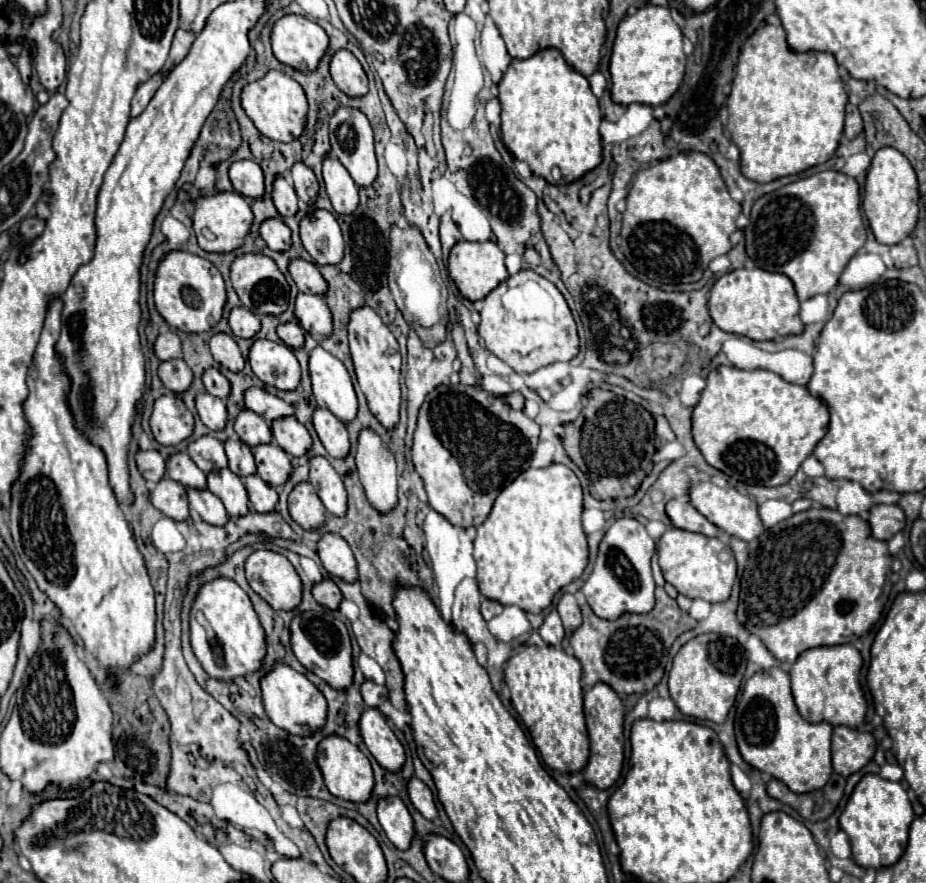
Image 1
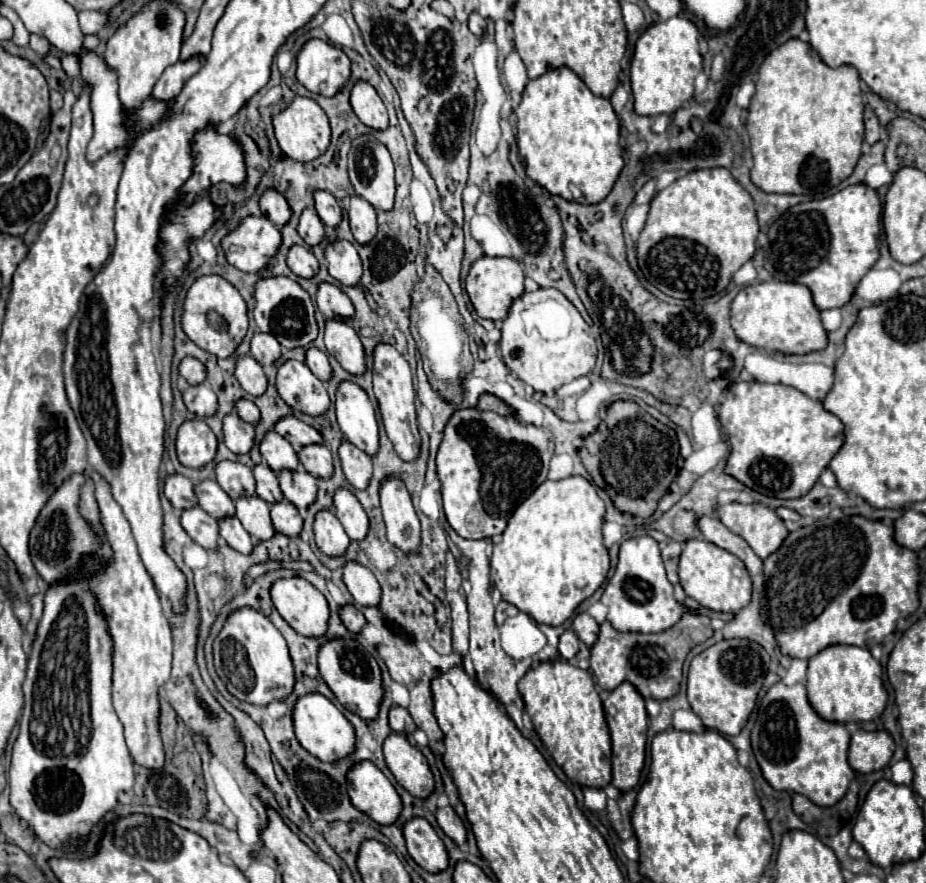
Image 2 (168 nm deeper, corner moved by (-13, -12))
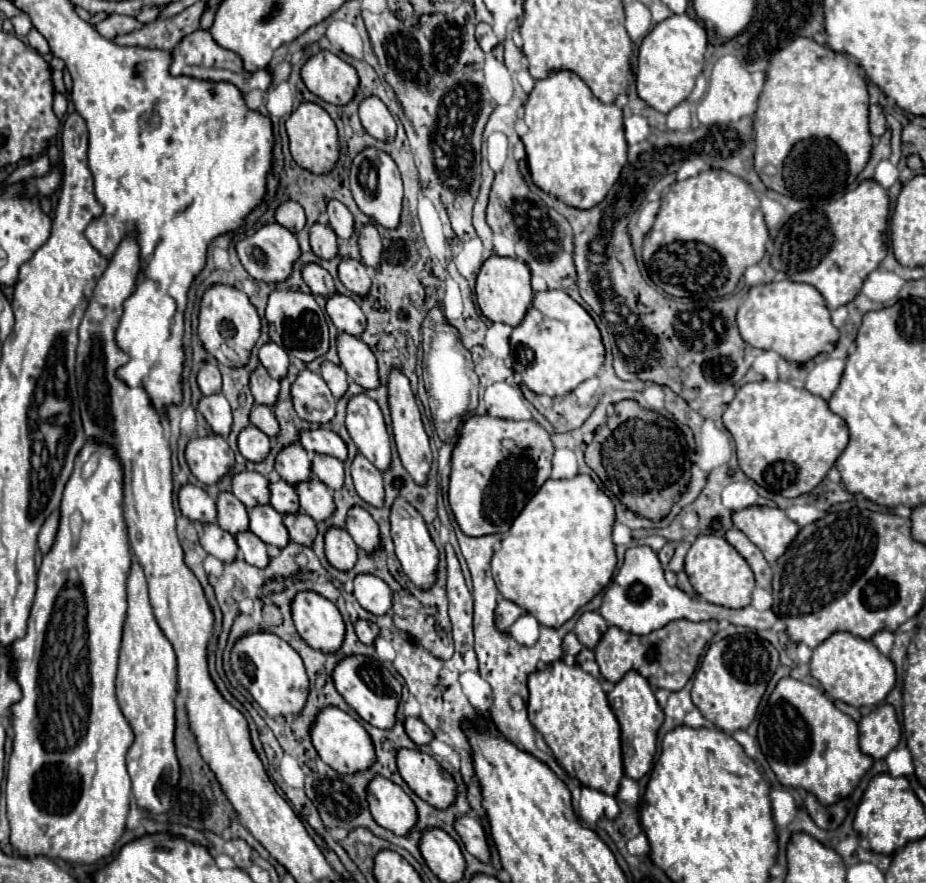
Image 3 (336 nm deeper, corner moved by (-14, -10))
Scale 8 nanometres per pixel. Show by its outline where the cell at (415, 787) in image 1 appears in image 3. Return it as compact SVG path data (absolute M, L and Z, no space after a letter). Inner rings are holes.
M465 815L465 817L461 817L461 819L455 821L455 829L457 829L457 833L461 835L461 839L465 843L465 849L473 857L477 857L483 863L491 861L487 835L485 835L485 829L483 829L483 825L479 821L475 821L473 817Z

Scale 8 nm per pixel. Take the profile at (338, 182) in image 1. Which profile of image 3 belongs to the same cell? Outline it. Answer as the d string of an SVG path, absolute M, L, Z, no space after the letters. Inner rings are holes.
M365 225L359 233L359 247L361 247L361 261L367 267L379 269L381 265L381 237L373 225Z

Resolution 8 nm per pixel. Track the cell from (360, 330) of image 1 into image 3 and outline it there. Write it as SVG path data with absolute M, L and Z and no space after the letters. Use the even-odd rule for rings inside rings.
M395 369L395 373L391 373L391 377L389 377L387 389L389 389L391 419L393 419L393 437L395 437L395 445L397 445L399 457L403 461L403 467L409 471L409 475L413 477L413 481L417 485L427 485L433 455L431 455L431 447L429 447L429 437L427 437L423 423L421 423L421 413L415 403L415 395L409 387L409 379Z

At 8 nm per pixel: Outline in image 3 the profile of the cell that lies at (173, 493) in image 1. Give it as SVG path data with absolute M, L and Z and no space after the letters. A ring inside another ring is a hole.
M217 523L203 525L203 529L205 529L205 533L203 533L203 537L201 537L203 549L205 549L209 555L213 555L213 557L217 557L219 561L223 561L223 563L235 561L237 551L239 551L235 537L233 537L231 533L227 533L227 531L219 529Z

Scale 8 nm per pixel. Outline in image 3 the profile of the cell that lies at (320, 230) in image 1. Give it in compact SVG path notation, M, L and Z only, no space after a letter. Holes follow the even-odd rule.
M353 259L341 261L339 279L349 291L353 291L361 297L367 295L369 289L371 289L371 273L361 261L353 261Z

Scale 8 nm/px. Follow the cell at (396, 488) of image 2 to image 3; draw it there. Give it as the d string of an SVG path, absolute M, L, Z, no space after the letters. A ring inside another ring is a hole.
M395 499L393 507L391 507L391 537L395 543L395 553L397 559L401 561L401 567L405 571L405 575L423 591L431 589L435 585L437 579L437 565L439 565L439 549L435 547L427 525L423 521L423 517L419 515L419 511L407 503L405 499Z

